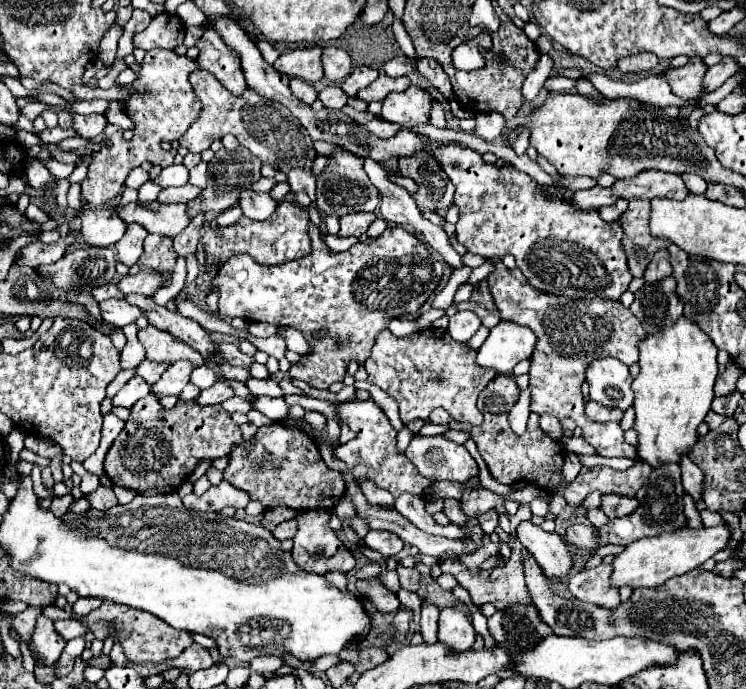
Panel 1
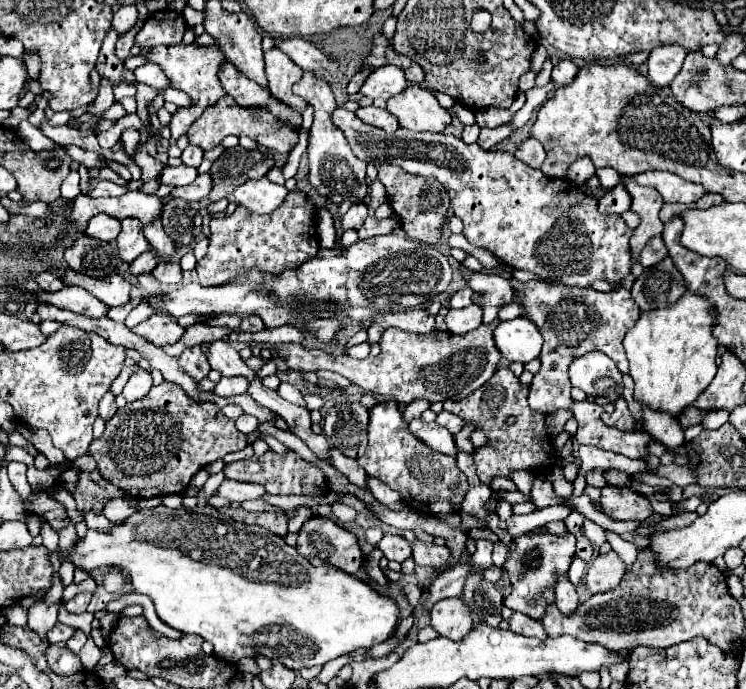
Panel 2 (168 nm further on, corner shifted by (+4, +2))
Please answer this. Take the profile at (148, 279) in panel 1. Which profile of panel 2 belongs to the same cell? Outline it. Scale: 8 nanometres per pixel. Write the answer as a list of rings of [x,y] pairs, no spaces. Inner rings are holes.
[[[159,262],[159,266],[153,270],[153,276],[165,284],[179,284],[183,278],[183,270],[177,262]]]

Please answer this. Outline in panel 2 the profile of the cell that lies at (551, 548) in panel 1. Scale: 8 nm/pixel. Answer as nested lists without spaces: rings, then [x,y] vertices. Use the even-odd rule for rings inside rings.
[[[563,576],[559,578],[557,586],[555,586],[555,606],[559,608],[559,612],[563,612],[565,616],[571,616],[571,612],[575,612],[575,608],[579,608],[579,600],[577,600],[577,592],[573,588],[573,584]]]

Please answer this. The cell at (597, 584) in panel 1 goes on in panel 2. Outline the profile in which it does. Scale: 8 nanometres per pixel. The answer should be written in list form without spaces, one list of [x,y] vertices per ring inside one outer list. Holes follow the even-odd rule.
[[[609,550],[607,554],[599,554],[587,568],[587,588],[591,594],[607,592],[619,586],[623,574],[627,570],[627,564],[617,556],[615,550]]]

